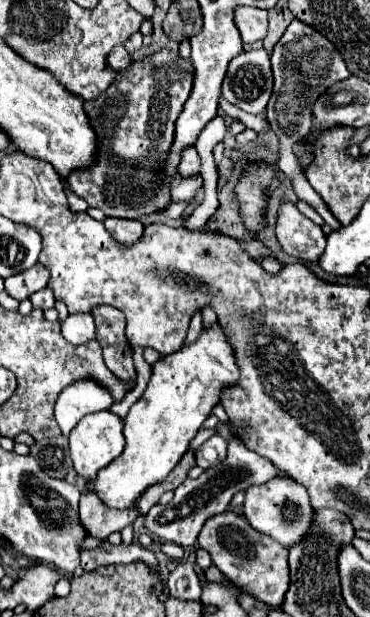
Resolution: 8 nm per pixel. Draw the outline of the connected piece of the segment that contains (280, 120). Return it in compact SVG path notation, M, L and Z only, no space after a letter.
M297 18L289 24L283 38L277 42L271 56L271 66L275 86L265 110L267 120L279 138L279 148L293 150L293 146L299 144L311 130L311 108L315 100L327 90L327 86L349 78L351 72L329 38L313 30L313 26L305 26L305 22Z

